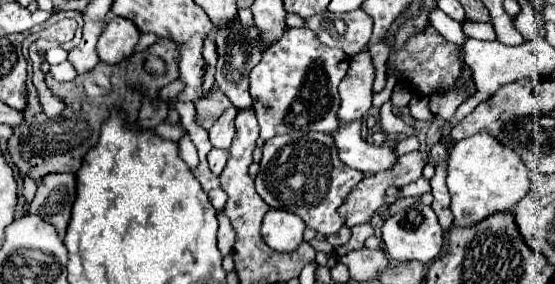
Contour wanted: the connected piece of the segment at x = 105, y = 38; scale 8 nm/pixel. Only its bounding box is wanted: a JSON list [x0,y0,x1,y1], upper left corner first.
[96,17,140,65]

